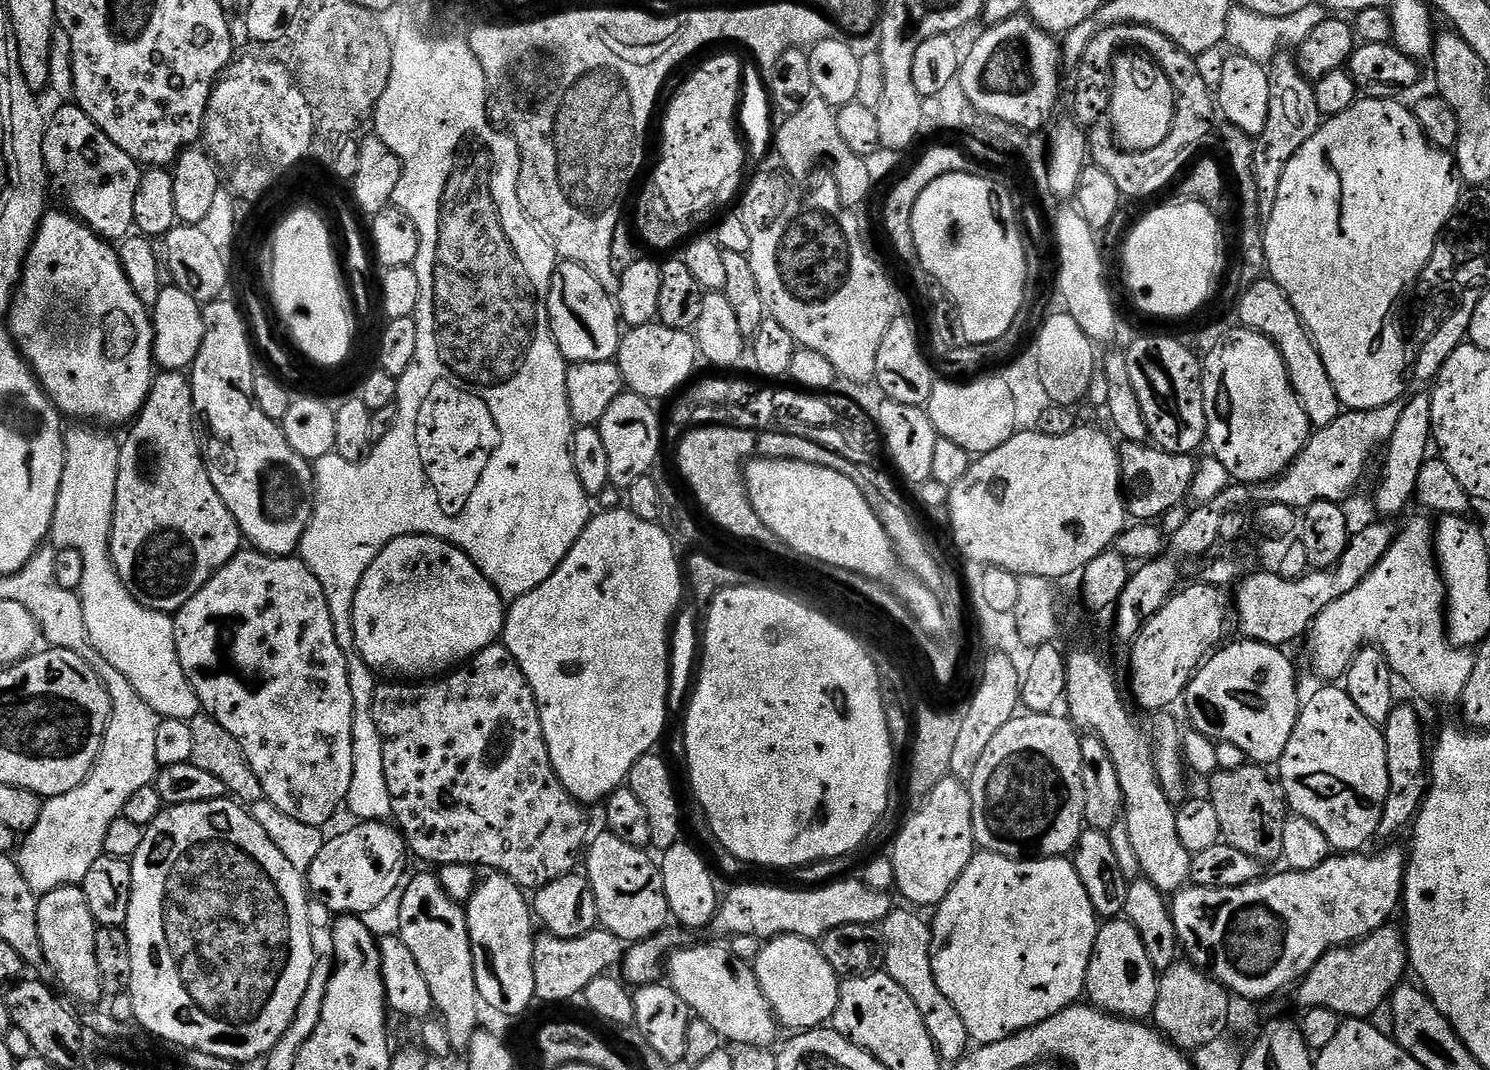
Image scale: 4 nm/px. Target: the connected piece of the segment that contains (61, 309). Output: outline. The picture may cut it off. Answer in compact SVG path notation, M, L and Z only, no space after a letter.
M45 211L32 240L32 249L24 260L24 270L6 319L8 332L31 366L33 376L65 417L77 416L80 422L101 420L104 424L127 425L140 415L154 379L150 310L138 302L131 289L119 251L71 212Z

